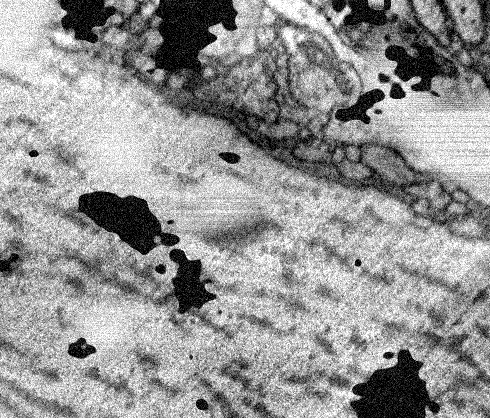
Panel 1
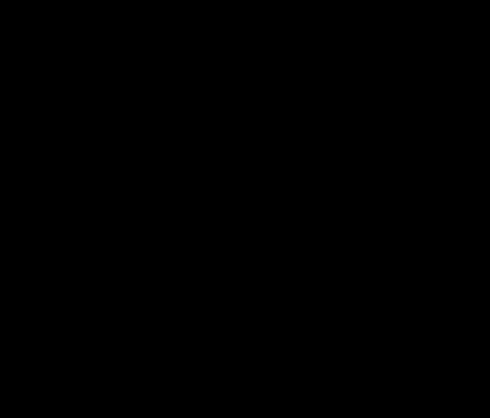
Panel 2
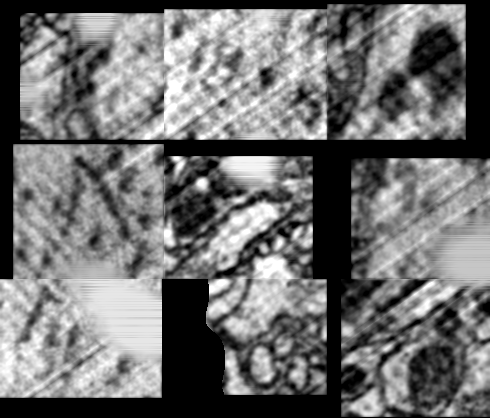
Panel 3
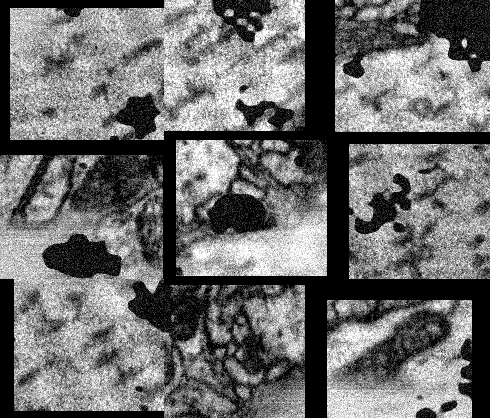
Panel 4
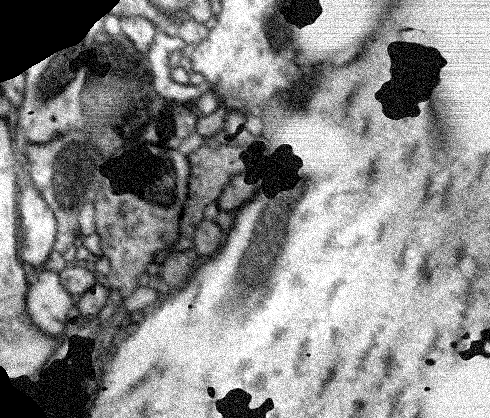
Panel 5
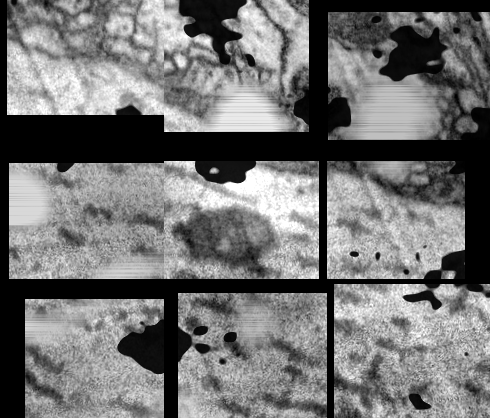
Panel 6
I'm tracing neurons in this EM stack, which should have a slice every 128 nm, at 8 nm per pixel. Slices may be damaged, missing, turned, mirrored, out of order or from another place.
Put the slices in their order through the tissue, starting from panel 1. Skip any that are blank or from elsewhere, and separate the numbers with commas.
1, 6, 3, 4, 5

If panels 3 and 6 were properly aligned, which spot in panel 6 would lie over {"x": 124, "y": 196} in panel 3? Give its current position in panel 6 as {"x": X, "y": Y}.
{"x": 412, "y": 363}

